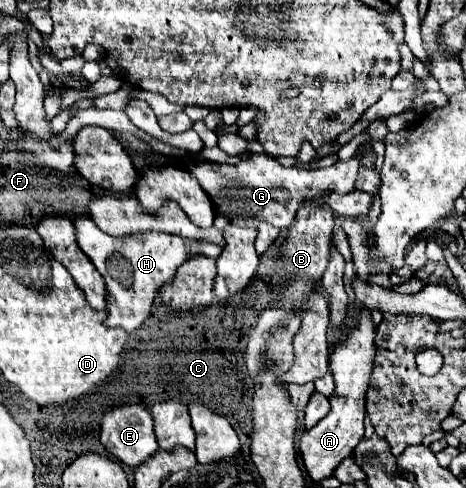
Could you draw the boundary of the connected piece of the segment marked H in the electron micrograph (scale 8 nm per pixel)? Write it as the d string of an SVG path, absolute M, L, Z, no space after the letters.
M76 217L78 245L94 263L98 273L104 277L108 287L108 327L122 327L126 333L136 331L150 317L152 303L160 291L160 287L168 285L176 275L176 269L188 261L188 257L212 257L216 259L222 249L208 241L192 241L178 235L168 233L146 233L146 235L130 235L130 237L110 237L98 229L98 225L86 217Z

